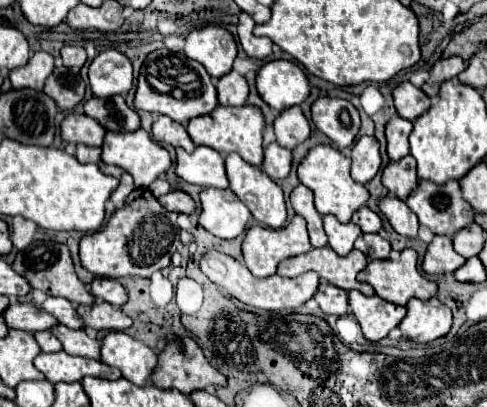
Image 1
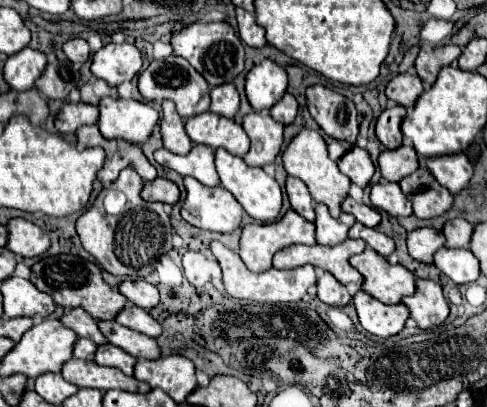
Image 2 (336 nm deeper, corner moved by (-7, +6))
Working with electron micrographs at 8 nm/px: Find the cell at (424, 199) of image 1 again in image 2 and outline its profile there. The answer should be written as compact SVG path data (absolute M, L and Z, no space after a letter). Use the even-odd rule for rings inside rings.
M418 168L398 184L414 204L414 216L418 218L436 218L452 208L454 196L426 168Z

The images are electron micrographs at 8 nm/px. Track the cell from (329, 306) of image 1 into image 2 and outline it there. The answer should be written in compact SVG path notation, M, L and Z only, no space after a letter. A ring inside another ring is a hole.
M324 272L318 278L318 298L328 306L346 306L350 302L346 286L340 284L330 272Z

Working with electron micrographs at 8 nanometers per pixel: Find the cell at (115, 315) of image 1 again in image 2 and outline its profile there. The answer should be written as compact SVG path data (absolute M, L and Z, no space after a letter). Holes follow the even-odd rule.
M126 304L126 308L120 310L120 316L116 316L116 322L120 322L122 326L142 332L146 336L160 336L162 334L162 326L142 308L136 308L134 304Z

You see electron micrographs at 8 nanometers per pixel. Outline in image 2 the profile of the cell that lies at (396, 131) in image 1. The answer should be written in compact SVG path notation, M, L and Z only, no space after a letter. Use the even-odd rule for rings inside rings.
M390 106L386 108L378 122L376 122L376 136L378 140L388 148L388 150L394 150L398 146L402 146L402 132L400 132L400 124L406 116L406 110L402 106Z

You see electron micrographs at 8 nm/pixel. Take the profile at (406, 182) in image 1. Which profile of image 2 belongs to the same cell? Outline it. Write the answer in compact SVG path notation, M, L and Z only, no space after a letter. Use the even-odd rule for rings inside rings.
M402 144L396 150L384 150L378 158L382 178L388 182L400 182L404 176L410 176L420 168L416 150L410 144Z

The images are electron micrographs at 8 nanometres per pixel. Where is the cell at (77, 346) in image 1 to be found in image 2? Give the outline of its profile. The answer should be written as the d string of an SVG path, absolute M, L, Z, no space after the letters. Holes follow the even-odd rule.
M104 344L104 346L98 346L98 348L96 348L94 362L100 364L100 366L114 366L114 368L120 368L124 374L132 376L136 358L130 356L128 352L124 352L124 350L120 350L120 348L112 346L112 344Z

